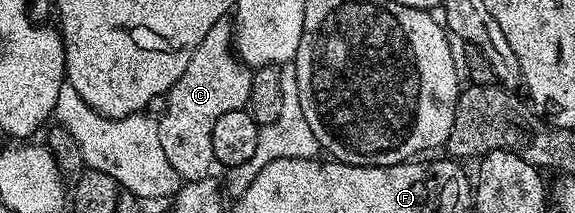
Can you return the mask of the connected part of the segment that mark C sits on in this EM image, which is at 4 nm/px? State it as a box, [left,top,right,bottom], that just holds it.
[158,18,253,181]

